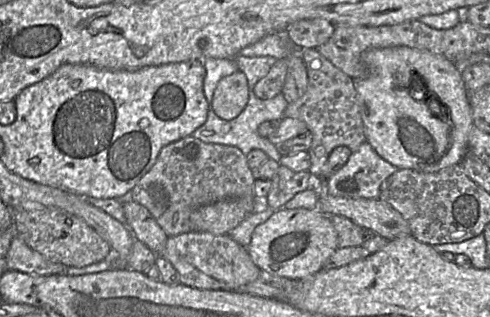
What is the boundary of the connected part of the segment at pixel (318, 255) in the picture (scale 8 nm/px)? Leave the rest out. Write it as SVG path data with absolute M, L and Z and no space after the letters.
M281 208L255 228L247 252L261 271L303 280L325 269L326 261L338 248L338 235L329 215L319 209Z

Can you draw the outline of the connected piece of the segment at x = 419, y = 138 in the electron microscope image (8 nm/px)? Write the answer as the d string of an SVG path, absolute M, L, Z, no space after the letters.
M406 46L373 48L362 55L367 75L356 81L360 113L367 142L376 153L398 169L435 173L460 164L474 127L462 73L443 55Z

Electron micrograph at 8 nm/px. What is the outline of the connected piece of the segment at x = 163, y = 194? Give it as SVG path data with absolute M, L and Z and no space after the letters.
M186 136L164 146L152 168L137 182L131 192L132 201L144 206L168 237L192 232L190 215L198 207L225 199L255 197L252 170L246 155L235 146L211 144Z

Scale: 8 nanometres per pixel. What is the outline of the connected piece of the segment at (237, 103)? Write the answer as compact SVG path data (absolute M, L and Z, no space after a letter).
M237 71L218 82L209 105L219 118L232 120L244 110L248 99L247 77L243 72Z

